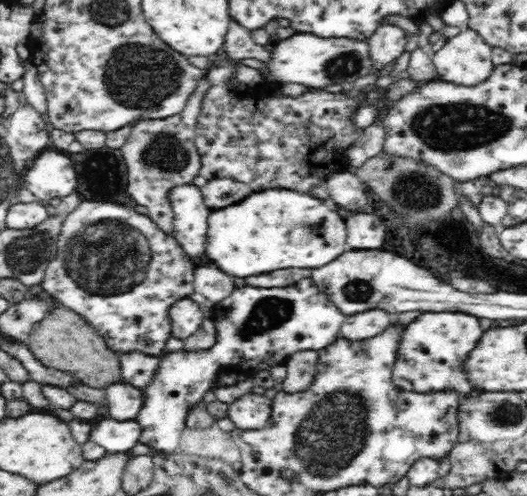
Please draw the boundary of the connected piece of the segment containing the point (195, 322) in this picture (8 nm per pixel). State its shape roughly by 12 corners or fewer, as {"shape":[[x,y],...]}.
{"shape":[[189,296],[167,308],[171,335],[182,340],[204,320]]}

